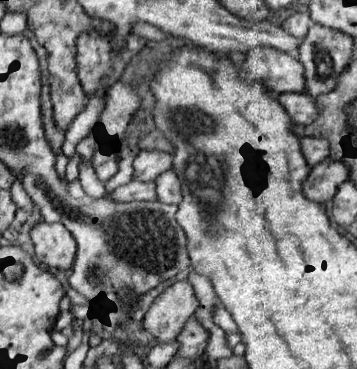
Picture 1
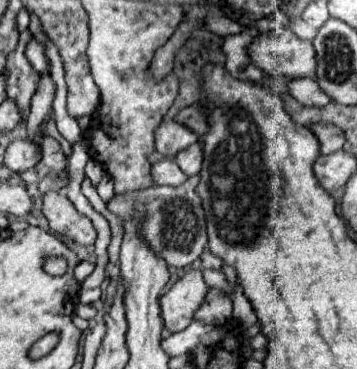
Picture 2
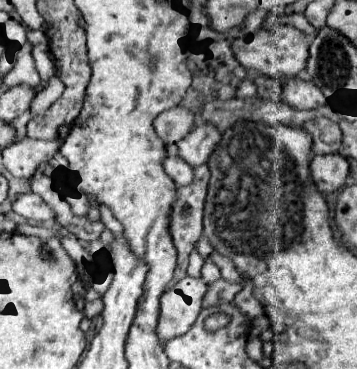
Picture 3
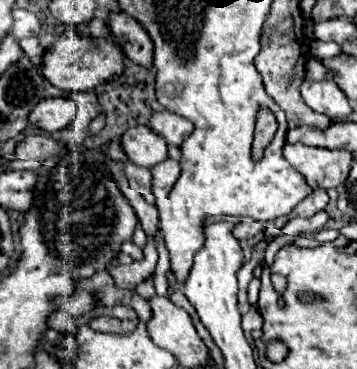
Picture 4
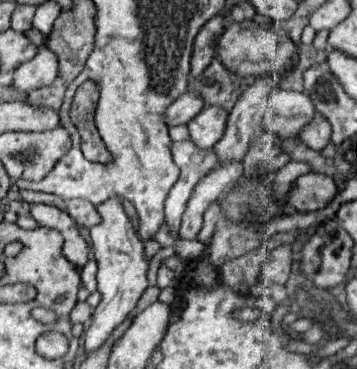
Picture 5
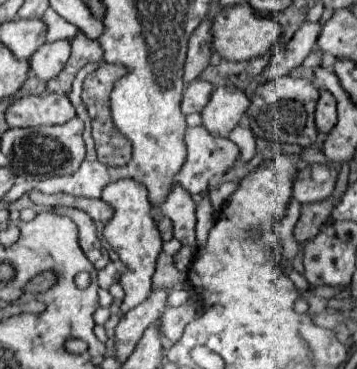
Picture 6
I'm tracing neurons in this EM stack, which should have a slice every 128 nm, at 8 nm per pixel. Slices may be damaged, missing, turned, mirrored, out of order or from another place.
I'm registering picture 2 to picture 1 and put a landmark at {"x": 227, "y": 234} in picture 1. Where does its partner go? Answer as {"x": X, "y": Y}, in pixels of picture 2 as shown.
{"x": 241, "y": 220}

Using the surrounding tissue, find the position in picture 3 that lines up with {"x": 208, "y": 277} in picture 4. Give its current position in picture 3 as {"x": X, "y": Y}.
{"x": 133, "y": 268}

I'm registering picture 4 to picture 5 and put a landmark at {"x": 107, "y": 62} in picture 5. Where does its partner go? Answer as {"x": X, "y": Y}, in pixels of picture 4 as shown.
{"x": 240, "y": 73}

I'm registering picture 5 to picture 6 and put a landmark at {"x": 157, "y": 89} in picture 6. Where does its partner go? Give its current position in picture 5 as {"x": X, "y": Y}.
{"x": 154, "y": 94}

